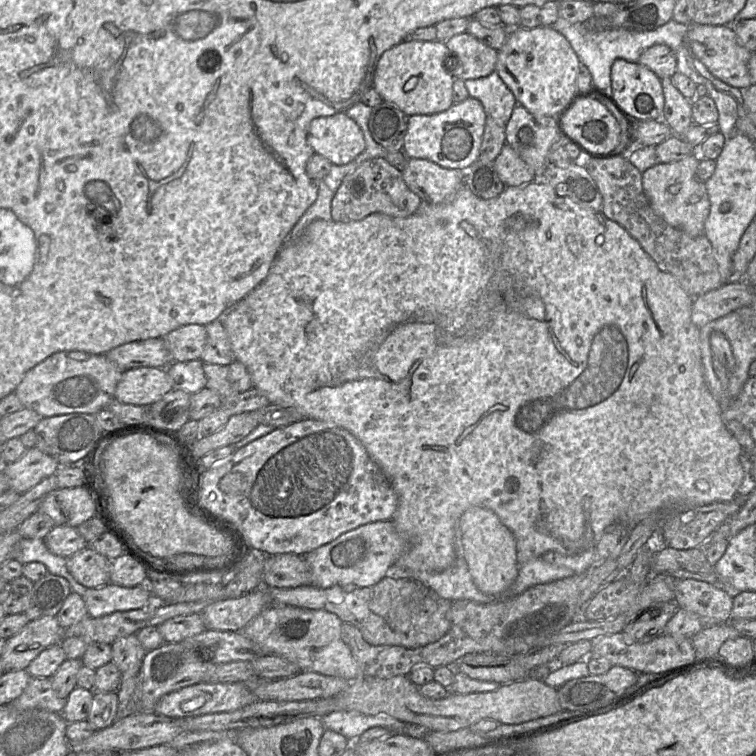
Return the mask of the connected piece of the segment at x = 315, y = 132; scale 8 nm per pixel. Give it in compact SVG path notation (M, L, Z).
M344 111L313 119L308 127L307 143L314 153L334 165L345 165L365 148L363 134Z

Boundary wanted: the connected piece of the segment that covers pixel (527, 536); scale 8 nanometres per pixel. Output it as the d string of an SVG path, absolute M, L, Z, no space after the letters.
M537 179L518 187L506 186L500 195L492 199L479 198L463 184L450 200L440 204L421 201L417 210L407 217L398 218L382 213L372 213L364 219L345 223L314 220L298 239L287 241L282 246L262 282L244 298L230 306L231 312L224 322L224 327L228 333L235 360L246 366L252 378L253 388L260 390L270 404L295 407L304 416L303 419L332 422L348 430L361 442L371 459L385 474L398 497L397 510L392 520L395 529L405 541L406 549L391 573L415 575L423 572L441 572L455 563L458 522L462 514L470 507L480 506L492 510L511 530L516 539L517 560L521 565L542 557L547 552L574 556L590 548L596 548L605 530L614 523L621 523L633 530L646 517L666 509L688 510L715 502L730 501L743 489L748 488L751 482L741 464L742 447L727 429L722 418L720 403L713 397L704 379L700 328L691 320L693 300L694 298L682 289L674 276L661 271L639 242L625 228L607 218L602 210L589 209L568 197L559 196L551 185Z

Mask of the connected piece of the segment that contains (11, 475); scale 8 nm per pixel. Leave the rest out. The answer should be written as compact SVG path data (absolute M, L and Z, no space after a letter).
M38 447L27 449L16 462L7 465L3 473L9 481L9 489L23 494L43 479L55 475L60 468L59 462Z

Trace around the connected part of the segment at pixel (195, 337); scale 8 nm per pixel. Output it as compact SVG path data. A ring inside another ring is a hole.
M188 324L181 326L164 337L173 362L199 360L207 339L204 325Z

